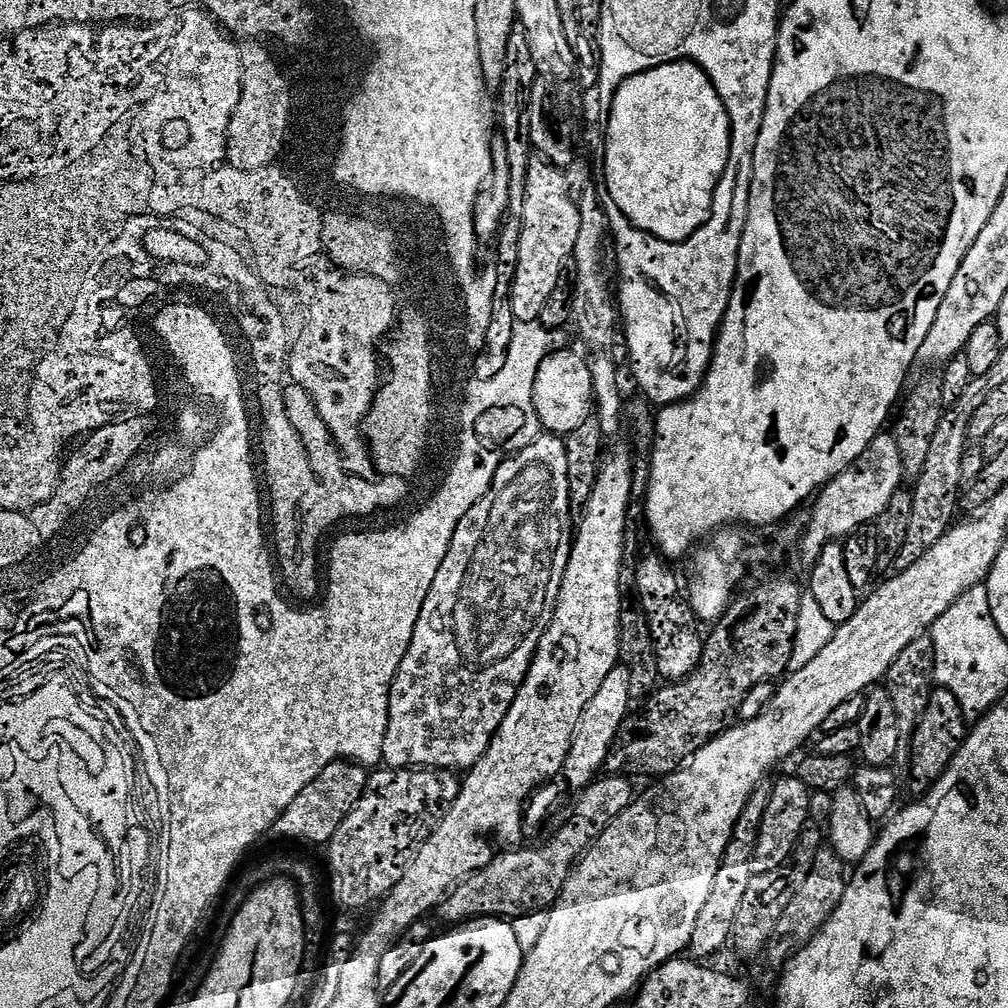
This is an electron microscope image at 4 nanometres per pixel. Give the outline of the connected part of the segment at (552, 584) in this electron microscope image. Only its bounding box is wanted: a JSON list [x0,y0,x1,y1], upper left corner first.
[383,434,574,770]

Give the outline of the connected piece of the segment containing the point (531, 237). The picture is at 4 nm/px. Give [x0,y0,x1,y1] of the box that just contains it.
[510,155,580,324]

